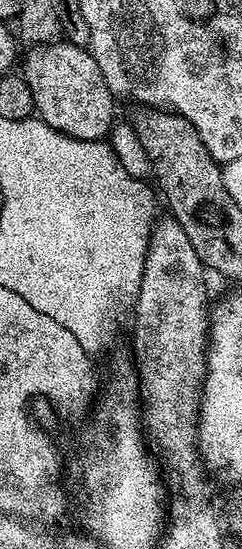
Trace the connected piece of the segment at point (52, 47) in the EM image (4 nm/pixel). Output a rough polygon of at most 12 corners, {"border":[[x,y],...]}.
{"border":[[66,39],[22,58],[37,117],[104,140],[117,98],[93,55]]}

